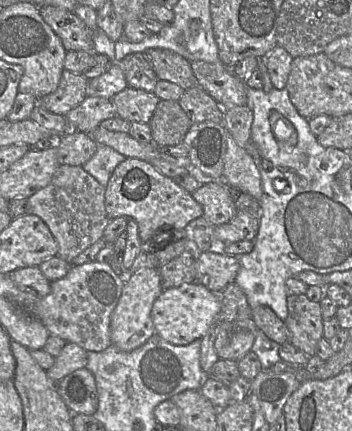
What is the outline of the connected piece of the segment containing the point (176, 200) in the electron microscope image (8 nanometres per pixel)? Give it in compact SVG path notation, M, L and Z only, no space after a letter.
M126 157L114 169L107 185L105 186L105 207L110 219L126 217L134 219L139 226L139 237L142 243L150 240L154 244L154 236L158 231L168 228L184 229L186 225L203 215L202 206L193 198L192 194L178 185L173 178L165 176L158 171L149 161L134 157Z

